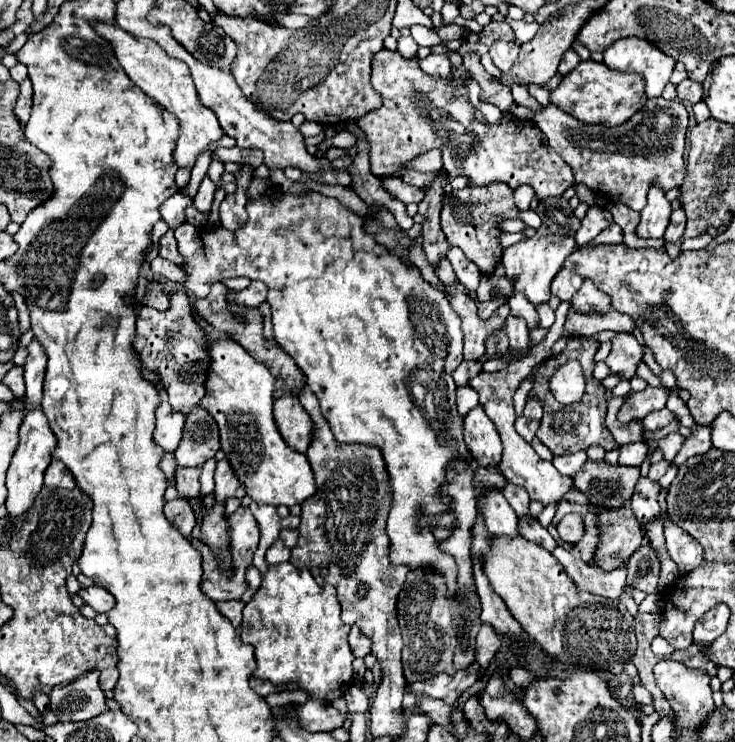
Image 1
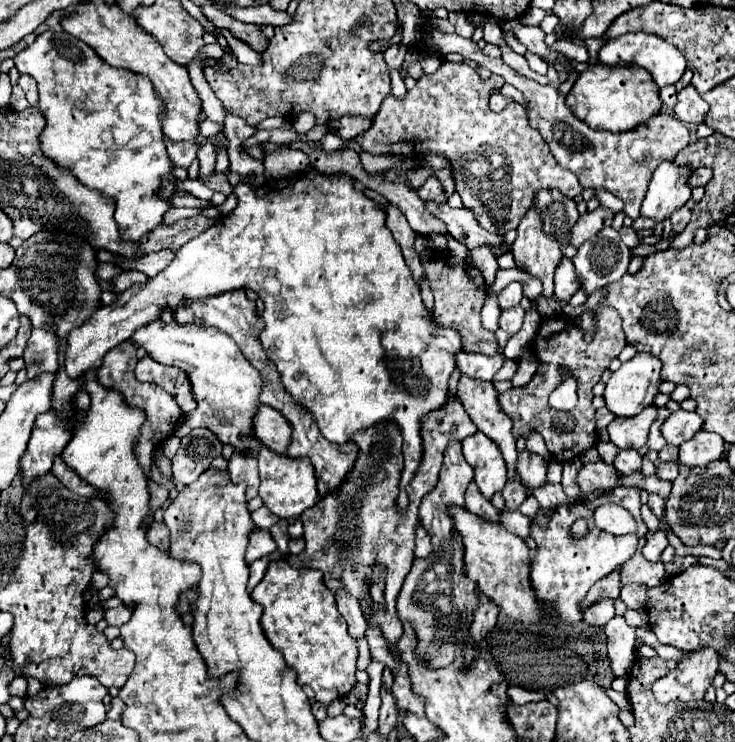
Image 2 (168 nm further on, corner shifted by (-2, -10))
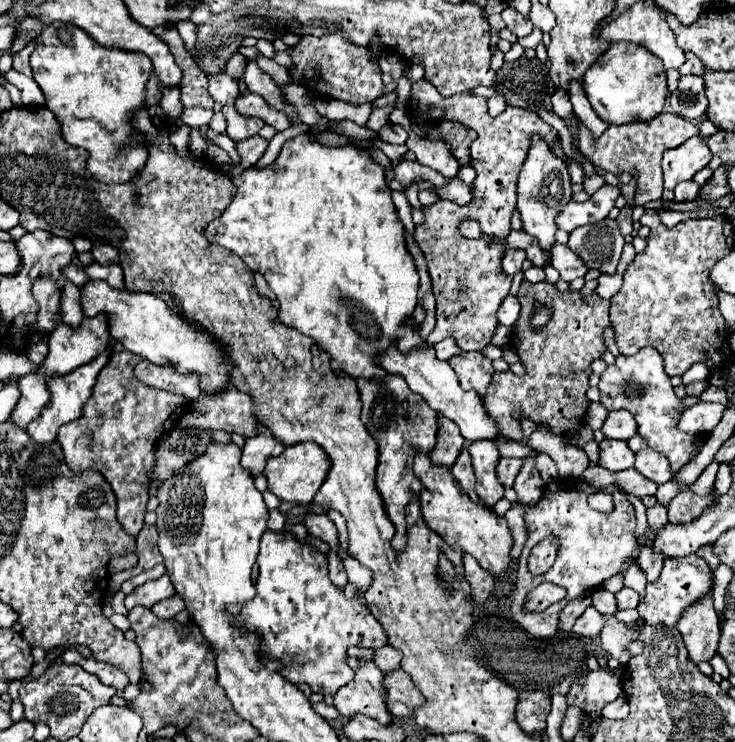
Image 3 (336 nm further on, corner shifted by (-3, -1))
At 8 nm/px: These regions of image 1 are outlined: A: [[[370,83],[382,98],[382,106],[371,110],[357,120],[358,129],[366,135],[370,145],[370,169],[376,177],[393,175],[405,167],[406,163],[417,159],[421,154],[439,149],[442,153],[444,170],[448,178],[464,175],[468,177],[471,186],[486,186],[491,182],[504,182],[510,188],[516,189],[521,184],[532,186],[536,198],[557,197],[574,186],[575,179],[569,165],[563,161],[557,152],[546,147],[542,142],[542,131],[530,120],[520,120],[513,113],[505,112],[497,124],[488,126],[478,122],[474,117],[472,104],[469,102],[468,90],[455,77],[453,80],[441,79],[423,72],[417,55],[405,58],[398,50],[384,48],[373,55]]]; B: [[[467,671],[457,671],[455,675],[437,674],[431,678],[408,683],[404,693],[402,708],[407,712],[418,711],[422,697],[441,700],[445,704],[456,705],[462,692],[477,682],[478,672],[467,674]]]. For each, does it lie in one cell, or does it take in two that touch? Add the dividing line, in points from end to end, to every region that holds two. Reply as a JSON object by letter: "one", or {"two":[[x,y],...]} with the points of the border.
{"A":"one","B":"one"}

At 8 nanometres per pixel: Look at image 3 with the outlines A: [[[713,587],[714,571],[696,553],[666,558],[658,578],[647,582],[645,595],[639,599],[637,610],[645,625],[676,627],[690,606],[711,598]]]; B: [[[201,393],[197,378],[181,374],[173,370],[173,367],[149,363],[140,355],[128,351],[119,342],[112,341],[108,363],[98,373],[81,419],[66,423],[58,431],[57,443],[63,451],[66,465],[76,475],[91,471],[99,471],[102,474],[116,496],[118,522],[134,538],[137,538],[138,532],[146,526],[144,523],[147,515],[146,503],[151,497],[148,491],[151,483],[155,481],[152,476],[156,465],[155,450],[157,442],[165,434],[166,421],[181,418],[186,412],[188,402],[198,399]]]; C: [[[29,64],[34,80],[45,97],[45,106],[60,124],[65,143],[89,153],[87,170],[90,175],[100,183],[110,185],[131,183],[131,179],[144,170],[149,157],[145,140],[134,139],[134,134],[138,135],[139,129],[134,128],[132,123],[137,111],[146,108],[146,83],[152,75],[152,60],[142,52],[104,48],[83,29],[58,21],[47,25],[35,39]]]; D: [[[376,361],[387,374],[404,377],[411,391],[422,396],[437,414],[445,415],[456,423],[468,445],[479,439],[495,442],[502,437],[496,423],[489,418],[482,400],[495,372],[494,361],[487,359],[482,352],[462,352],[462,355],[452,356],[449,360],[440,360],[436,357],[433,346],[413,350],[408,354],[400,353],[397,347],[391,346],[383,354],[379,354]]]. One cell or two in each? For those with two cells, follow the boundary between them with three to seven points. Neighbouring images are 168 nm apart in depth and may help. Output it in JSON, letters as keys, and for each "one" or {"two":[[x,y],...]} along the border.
{"A":"one","B":{"two":[[142,360],[133,369],[136,377],[149,386],[181,394],[188,401]]},"C":"one","D":{"two":[[449,360],[449,365],[455,373],[460,386],[463,389],[472,389],[481,399]]}}

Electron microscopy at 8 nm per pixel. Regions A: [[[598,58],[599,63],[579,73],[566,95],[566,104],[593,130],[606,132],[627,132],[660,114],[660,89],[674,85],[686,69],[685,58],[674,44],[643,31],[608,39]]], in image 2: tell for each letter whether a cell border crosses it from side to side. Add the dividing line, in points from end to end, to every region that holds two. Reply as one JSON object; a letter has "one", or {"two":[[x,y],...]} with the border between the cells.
{"A":{"two":[[599,63],[602,62],[606,65],[635,63],[643,67],[650,74],[659,89]]}}

